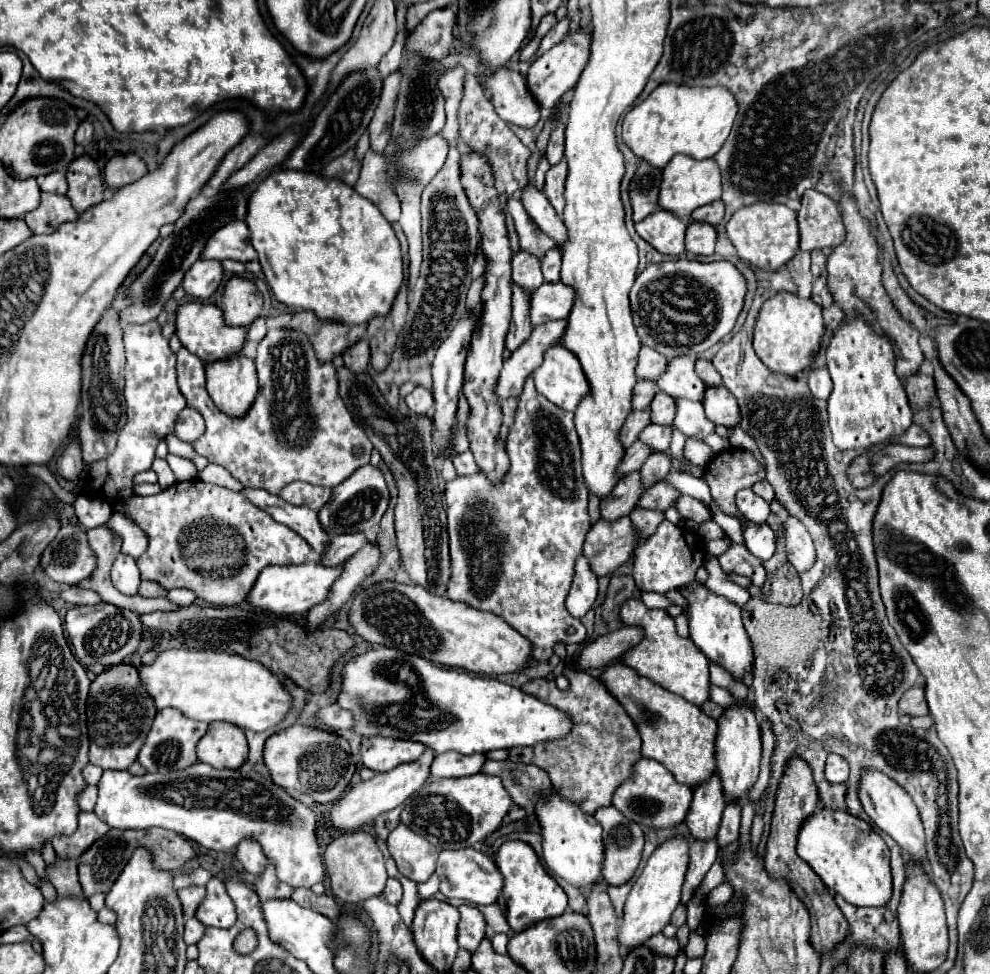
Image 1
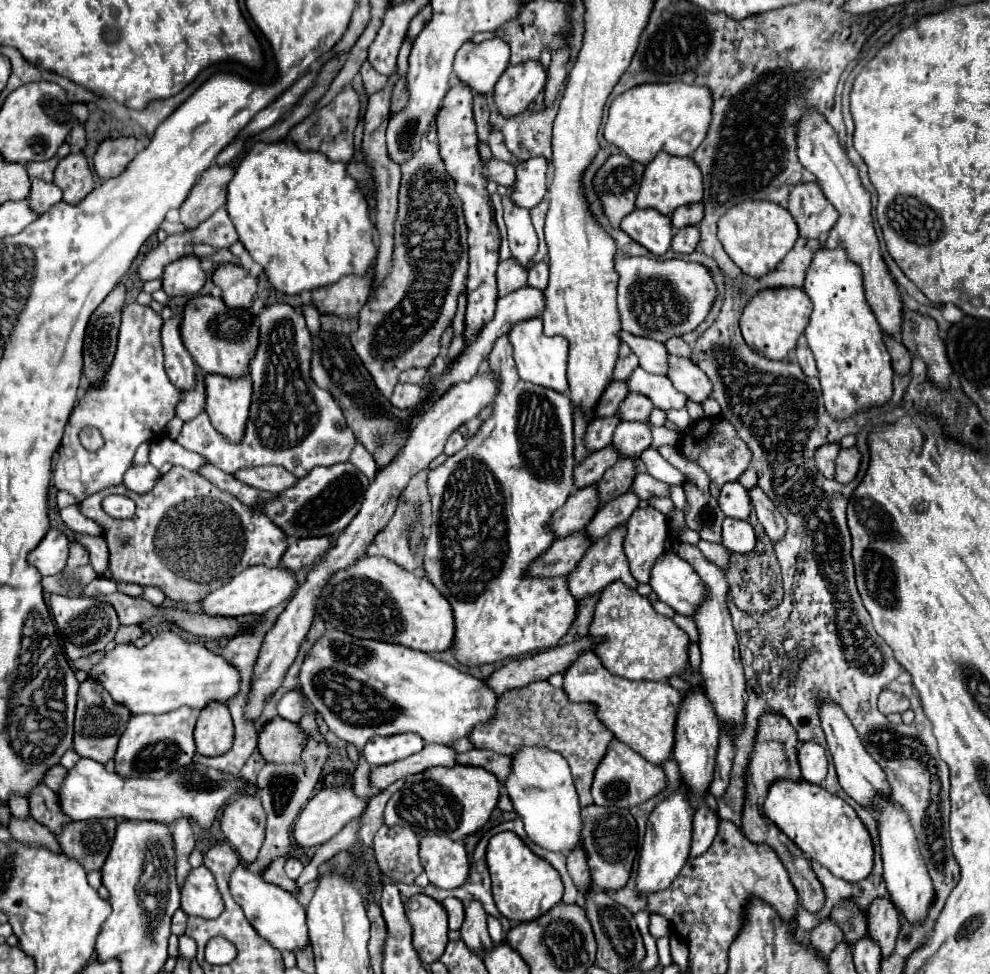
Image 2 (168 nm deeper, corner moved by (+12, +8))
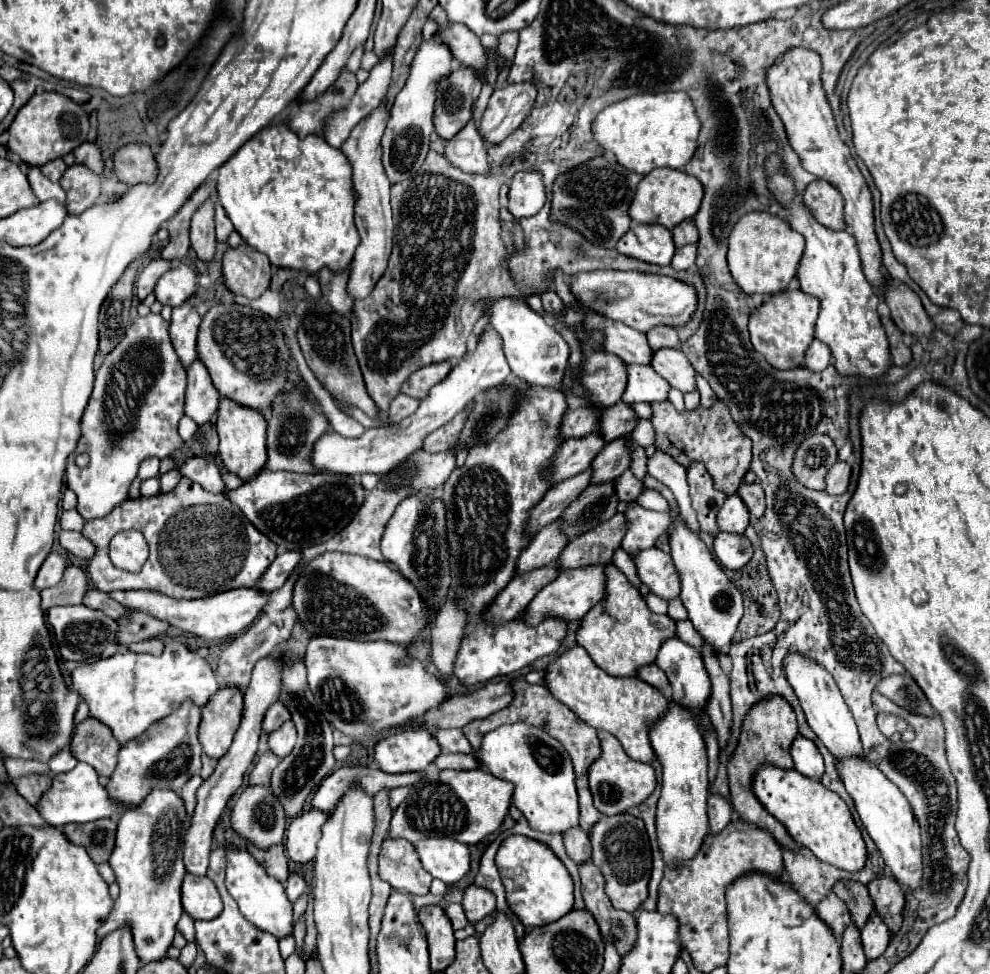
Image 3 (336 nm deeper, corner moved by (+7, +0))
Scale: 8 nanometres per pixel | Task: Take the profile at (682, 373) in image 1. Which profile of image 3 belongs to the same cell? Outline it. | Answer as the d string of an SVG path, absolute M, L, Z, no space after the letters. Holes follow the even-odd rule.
M594 311L588 313L588 329L600 329L606 333L604 351L622 357L626 363L650 365L654 351L650 349L644 333L638 333L618 321L610 321L608 317L596 315Z

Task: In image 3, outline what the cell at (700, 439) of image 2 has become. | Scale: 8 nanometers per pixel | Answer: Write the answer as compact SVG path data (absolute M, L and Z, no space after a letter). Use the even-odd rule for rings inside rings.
M662 401L662 403L654 403L652 409L654 409L652 425L658 435L656 439L658 451L668 453L670 457L674 457L674 461L678 461L686 469L692 463L704 463L714 479L714 489L726 495L734 495L746 471L750 469L752 441L734 425L726 405L722 405L722 401L716 401L716 405L710 409L698 407L696 413L694 411L676 413L670 401Z

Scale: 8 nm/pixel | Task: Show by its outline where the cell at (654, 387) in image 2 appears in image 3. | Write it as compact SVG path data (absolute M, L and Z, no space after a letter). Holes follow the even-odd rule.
M628 365L628 387L622 395L624 403L660 403L668 399L670 385L654 373L652 367Z

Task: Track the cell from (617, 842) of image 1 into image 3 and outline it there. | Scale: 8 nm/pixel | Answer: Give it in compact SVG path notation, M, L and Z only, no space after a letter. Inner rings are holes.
M628 813L602 817L590 829L590 843L592 843L592 861L602 871L606 879L606 895L616 909L624 909L634 913L638 905L648 897L648 879L652 869L652 855L650 843L646 837L646 829L638 817Z

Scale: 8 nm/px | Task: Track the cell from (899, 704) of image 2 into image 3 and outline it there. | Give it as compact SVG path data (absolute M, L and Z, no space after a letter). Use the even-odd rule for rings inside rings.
M878 713L878 729L886 735L886 737L890 737L890 735L894 735L894 733L898 733L898 731L904 731L908 725L906 725L906 721L904 719L900 719L900 717L896 717L896 715L888 715L888 713Z

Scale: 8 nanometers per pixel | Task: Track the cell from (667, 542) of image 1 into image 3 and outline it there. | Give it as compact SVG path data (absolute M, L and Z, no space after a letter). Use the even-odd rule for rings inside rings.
M638 503L630 505L630 509L626 511L626 517L628 517L628 533L622 541L622 549L630 557L636 557L644 549L656 547L658 537L666 533L670 525L668 513L648 511L648 509L642 509Z

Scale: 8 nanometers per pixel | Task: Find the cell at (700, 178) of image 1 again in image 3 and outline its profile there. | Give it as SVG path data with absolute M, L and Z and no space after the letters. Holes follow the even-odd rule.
M666 167L654 169L638 185L638 193L630 205L630 217L638 223L662 223L672 229L674 225L682 223L684 219L692 219L698 213L702 195L702 183L686 171Z

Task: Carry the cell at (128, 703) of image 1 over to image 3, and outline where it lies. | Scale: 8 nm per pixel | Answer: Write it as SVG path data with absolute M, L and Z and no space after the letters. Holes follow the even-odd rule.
M86 717L74 729L70 751L78 761L92 765L100 775L110 777L116 767L120 743L110 727L94 717Z

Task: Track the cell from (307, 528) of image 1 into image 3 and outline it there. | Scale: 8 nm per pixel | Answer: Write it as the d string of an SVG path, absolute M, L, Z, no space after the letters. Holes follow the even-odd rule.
M202 457L188 459L184 465L180 465L180 473L186 475L188 479L196 481L198 485L202 485L206 491L222 493L222 495L228 493L228 487L224 485L222 475L220 475L214 461L208 461L208 459L202 459Z

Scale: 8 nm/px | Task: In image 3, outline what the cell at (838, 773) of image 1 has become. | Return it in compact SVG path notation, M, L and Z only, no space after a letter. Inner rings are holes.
M798 737L794 745L790 747L790 755L794 759L796 771L804 777L820 781L824 775L824 759L818 751L818 747L812 741L806 741L806 737Z

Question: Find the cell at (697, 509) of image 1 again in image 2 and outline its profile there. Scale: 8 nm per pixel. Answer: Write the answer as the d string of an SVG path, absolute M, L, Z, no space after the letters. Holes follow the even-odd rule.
M639 473L633 481L633 487L631 491L639 497L639 499L649 499L653 495L659 495L659 497L667 497L669 495L669 487L657 479L653 479L651 475L643 475Z

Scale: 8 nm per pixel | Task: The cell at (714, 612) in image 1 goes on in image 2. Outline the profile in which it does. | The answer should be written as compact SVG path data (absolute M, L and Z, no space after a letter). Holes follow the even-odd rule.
M671 551L663 553L653 563L649 585L657 593L659 601L691 619L699 603L705 599L705 585L697 573L693 573L693 567Z

